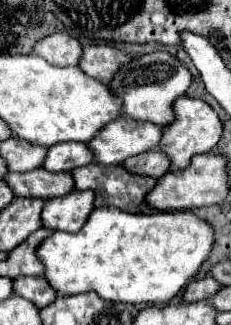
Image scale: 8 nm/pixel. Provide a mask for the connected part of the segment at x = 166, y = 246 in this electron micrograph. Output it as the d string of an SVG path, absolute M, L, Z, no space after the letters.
M98 207L94 209L94 213L90 213L86 225L78 231L78 233L64 233L64 231L56 231L52 237L48 237L36 251L36 255L42 259L44 267L46 267L46 273L44 277L50 281L50 285L54 285L54 289L58 291L58 295L78 295L78 293L98 293L102 299L106 301L116 301L116 303L130 303L130 305L138 305L138 303L164 303L164 301L170 301L174 299L178 293L184 291L184 287L198 275L202 263L210 257L210 251L214 247L214 229L210 227L208 221L196 217L192 211L160 211L160 213L150 213L150 215L144 215L144 213L126 213L118 207Z

